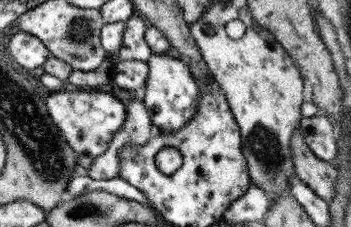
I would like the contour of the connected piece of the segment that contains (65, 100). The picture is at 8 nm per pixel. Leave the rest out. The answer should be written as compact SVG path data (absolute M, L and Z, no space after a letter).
M102 89L47 92L46 106L53 124L77 154L75 169L80 166L89 169L91 162L107 151L115 132L124 125L127 115L125 103L113 93Z

